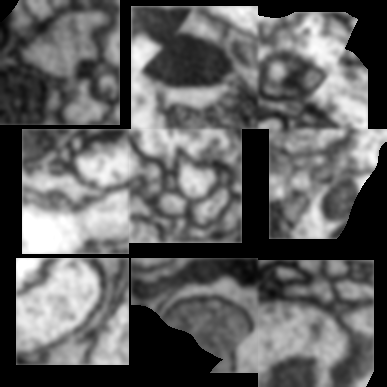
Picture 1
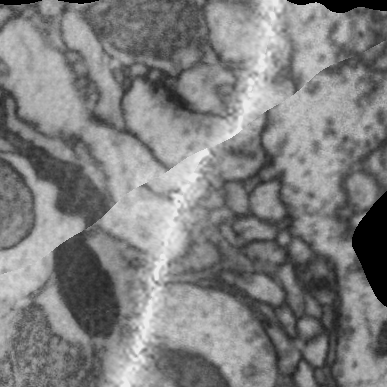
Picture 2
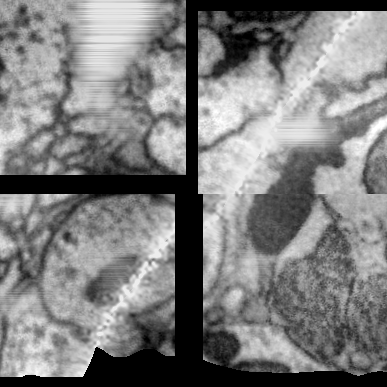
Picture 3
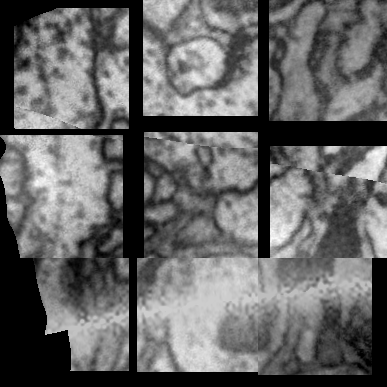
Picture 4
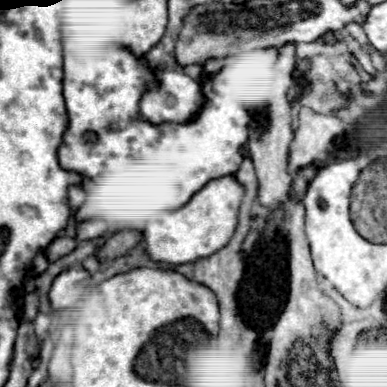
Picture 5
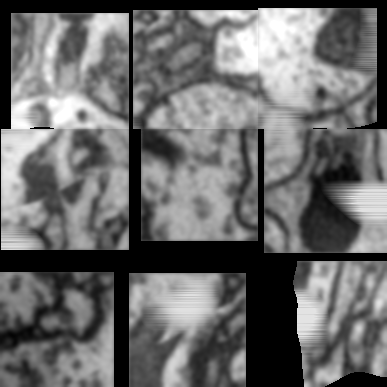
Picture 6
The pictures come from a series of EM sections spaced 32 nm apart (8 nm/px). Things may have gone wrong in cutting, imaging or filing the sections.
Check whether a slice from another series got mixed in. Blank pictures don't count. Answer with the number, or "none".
none

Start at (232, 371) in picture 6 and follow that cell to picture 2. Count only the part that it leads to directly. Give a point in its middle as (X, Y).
(261, 287)

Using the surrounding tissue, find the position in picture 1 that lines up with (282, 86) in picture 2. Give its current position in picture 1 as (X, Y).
(114, 19)

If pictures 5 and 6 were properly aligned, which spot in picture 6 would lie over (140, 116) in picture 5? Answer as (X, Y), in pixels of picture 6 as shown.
(36, 330)

